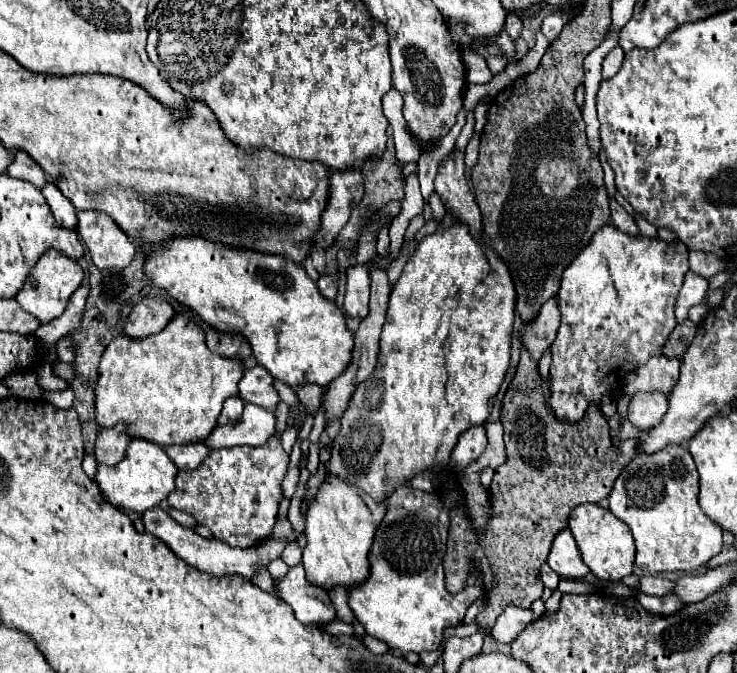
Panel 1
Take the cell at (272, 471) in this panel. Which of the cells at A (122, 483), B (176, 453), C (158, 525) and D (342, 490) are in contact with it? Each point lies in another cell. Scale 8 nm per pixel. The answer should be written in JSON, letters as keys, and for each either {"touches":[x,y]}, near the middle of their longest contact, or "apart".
{"A":{"touches":[175,485]},"B":{"touches":[196,467]},"C":{"touches":[239,547]},"D":"apart"}

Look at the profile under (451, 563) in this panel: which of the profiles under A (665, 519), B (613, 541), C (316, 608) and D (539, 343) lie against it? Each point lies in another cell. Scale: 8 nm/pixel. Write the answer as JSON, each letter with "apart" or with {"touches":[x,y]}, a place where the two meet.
{"A":{"touches":[620,473]},"B":{"touches":[577,506]},"C":"apart","D":{"touches":[529,355]}}

